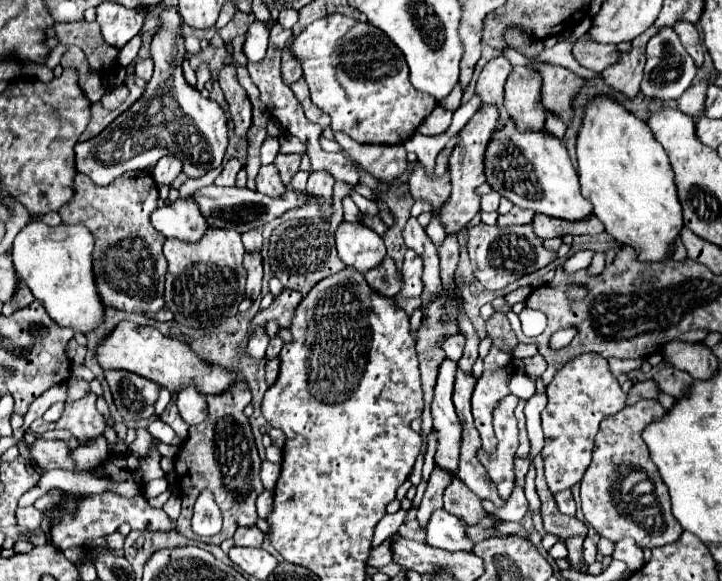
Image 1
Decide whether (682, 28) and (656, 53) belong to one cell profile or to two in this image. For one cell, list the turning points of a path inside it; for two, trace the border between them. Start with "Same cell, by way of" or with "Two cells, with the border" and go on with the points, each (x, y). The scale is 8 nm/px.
Two cells, with the border (673, 28), (680, 37), (685, 51), (687, 51), (689, 57), (693, 58), (698, 68)

